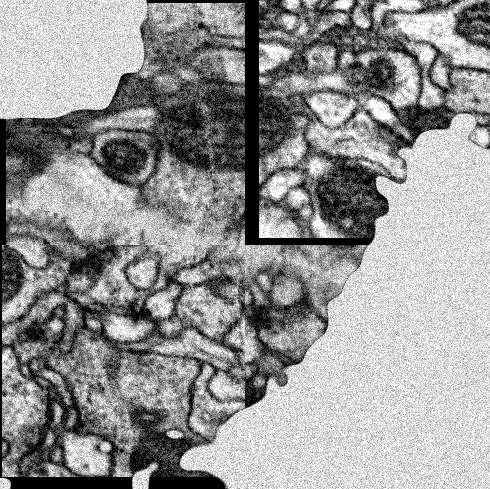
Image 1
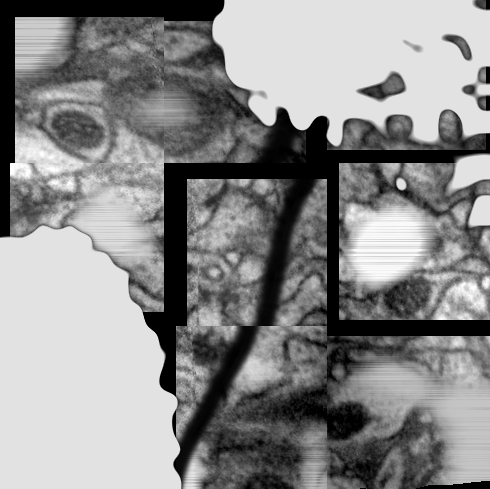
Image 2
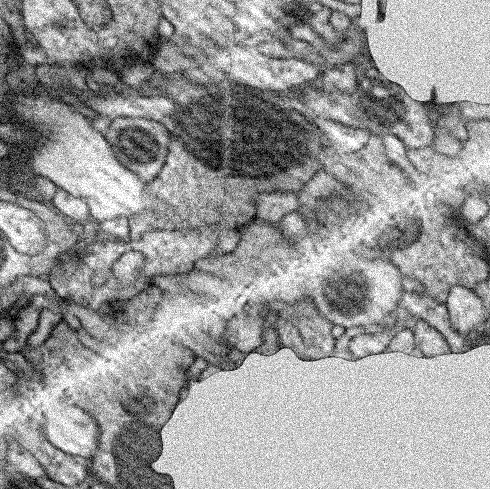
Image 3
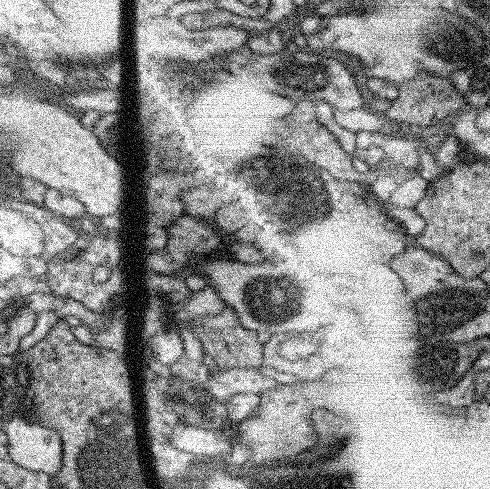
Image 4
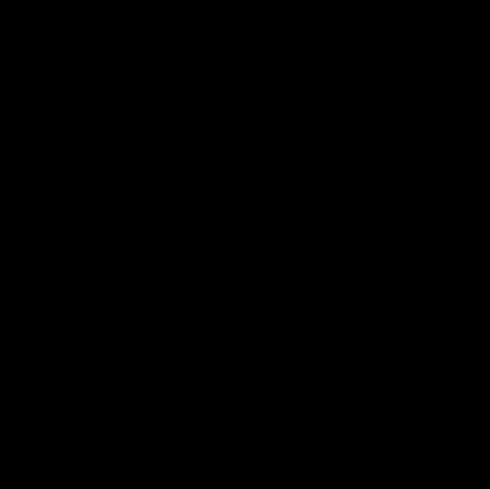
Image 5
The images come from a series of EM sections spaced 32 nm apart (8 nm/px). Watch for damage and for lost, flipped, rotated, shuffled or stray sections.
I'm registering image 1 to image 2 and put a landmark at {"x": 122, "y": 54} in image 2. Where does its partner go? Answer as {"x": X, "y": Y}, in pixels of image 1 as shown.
{"x": 171, "y": 82}

